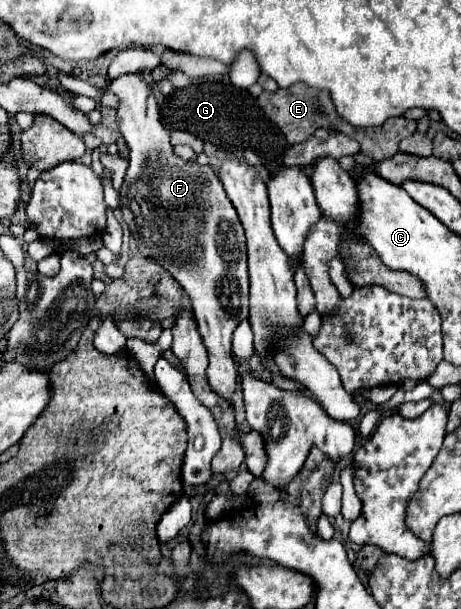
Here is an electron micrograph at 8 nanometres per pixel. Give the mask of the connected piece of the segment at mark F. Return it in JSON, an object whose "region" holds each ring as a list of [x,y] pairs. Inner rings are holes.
{"region":[[[63,71],[57,73],[57,79],[67,91],[77,93],[77,95],[87,95],[87,97],[96,99],[96,91],[101,91],[101,93],[111,91],[119,97],[121,105],[117,109],[117,121],[119,121],[119,131],[125,137],[127,147],[129,147],[129,169],[127,169],[123,187],[119,191],[123,219],[129,225],[139,245],[141,255],[151,257],[153,261],[159,261],[159,265],[169,269],[169,273],[173,273],[173,277],[181,283],[181,287],[189,295],[197,325],[199,325],[199,333],[209,351],[209,367],[207,367],[209,387],[217,397],[221,397],[227,403],[233,403],[233,397],[237,391],[237,371],[235,371],[233,357],[231,357],[231,335],[235,327],[249,315],[249,273],[247,273],[247,251],[245,251],[243,227],[219,177],[207,165],[197,165],[195,159],[183,161],[173,153],[173,147],[169,143],[169,131],[161,125],[157,101],[149,87],[151,71],[123,75],[102,89],[97,89],[85,81],[79,81],[73,75],[63,73]]]}

